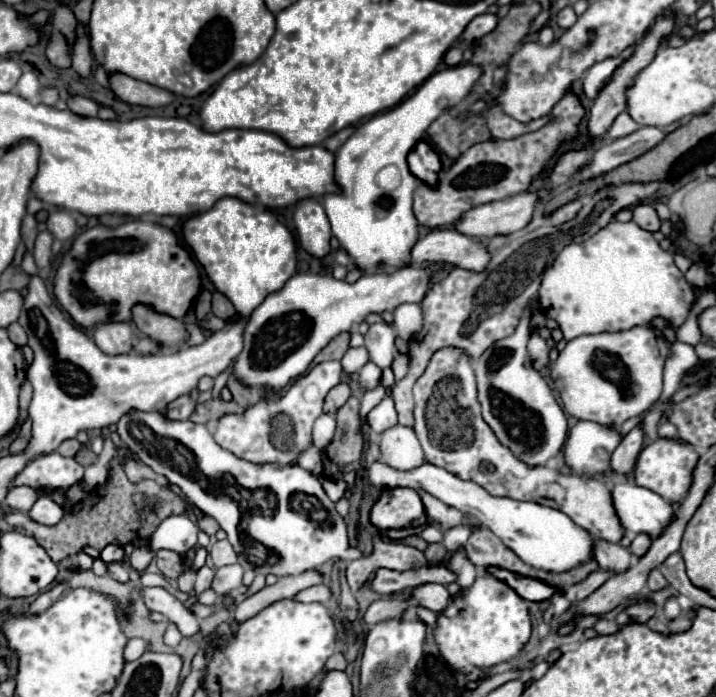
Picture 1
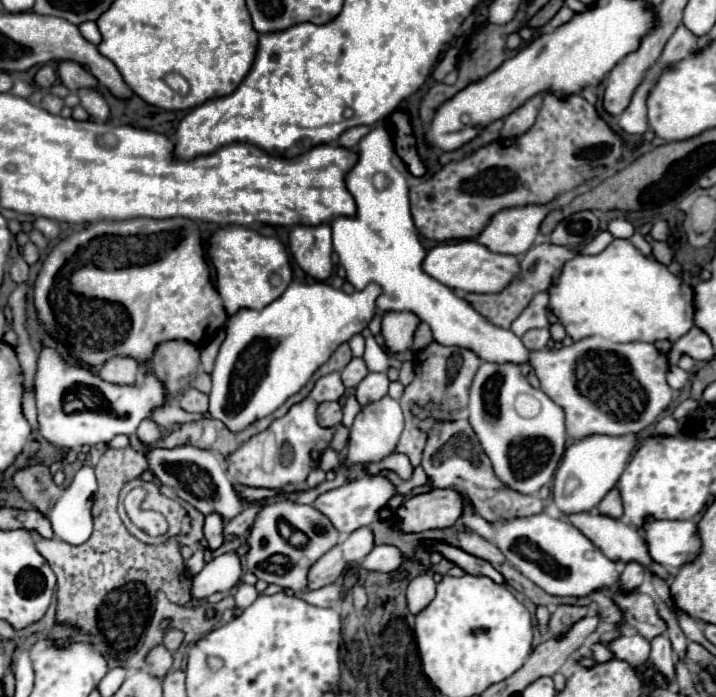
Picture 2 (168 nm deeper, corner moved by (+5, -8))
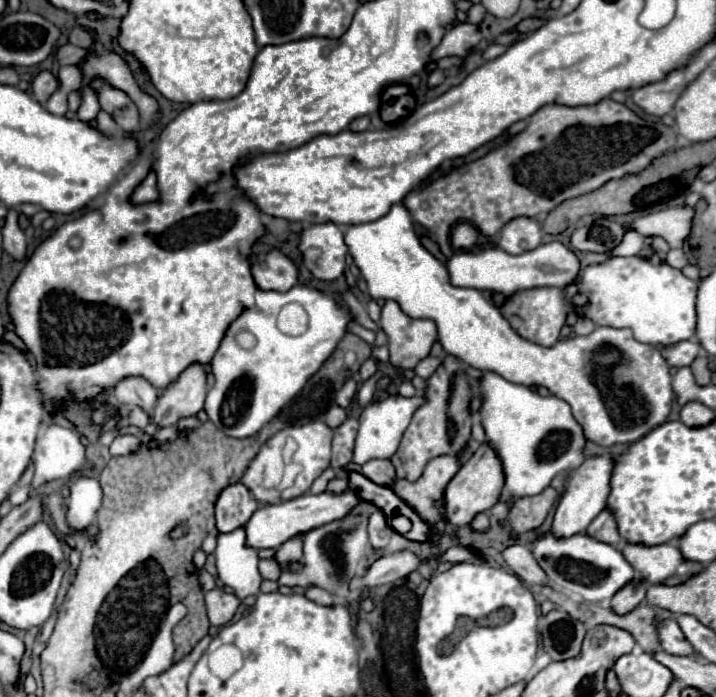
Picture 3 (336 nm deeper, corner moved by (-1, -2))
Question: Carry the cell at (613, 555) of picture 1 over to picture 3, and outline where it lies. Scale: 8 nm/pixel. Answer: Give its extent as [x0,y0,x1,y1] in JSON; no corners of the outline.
[656,609,696,657]

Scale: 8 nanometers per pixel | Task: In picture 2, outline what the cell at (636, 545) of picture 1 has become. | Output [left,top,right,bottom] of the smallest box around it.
[620,561,644,591]

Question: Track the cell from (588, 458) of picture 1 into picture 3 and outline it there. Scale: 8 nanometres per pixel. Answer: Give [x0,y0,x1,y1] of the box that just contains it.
[552,455,614,537]

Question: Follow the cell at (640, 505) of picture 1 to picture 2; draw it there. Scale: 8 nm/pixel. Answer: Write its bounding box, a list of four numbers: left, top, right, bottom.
[640,515,700,567]

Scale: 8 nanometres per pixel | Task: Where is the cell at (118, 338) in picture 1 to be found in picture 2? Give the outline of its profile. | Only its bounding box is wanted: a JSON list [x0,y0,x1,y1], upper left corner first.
[96,355,138,385]

